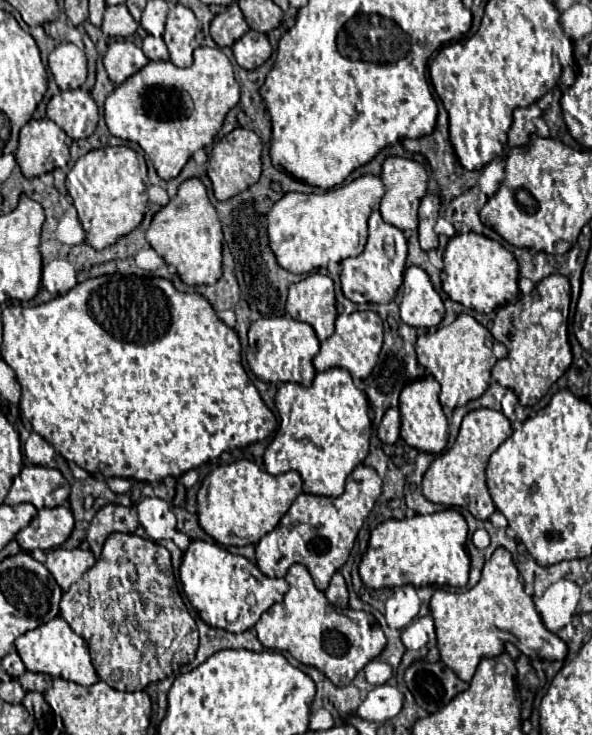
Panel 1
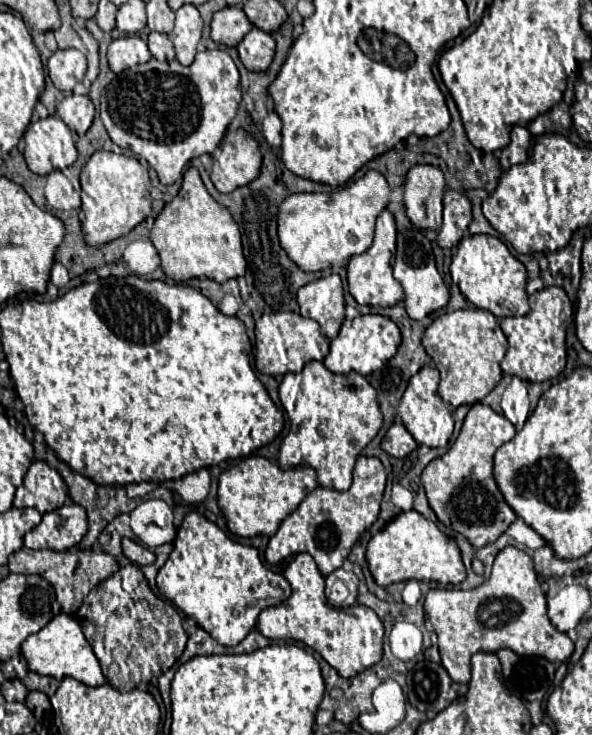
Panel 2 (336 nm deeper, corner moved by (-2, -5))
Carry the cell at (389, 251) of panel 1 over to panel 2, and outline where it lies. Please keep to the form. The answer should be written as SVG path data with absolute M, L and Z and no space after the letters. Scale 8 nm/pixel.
M385 208L379 216L377 216L377 228L375 228L375 240L371 244L369 250L365 250L359 256L353 256L349 266L347 266L347 284L349 284L349 292L353 294L353 298L359 304L369 304L369 306L395 306L403 300L403 288L401 284L393 278L393 268L391 268L391 260L393 260L393 250L395 250L395 220L393 214Z

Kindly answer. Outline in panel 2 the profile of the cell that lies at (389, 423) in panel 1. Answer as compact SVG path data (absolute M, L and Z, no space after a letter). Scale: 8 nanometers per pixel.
M395 422L387 430L387 434L381 442L381 448L393 458L405 458L409 452L413 452L417 448L417 442L401 422Z

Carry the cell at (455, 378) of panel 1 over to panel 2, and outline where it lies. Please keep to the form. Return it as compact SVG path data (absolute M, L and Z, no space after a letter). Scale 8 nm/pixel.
M461 308L449 314L441 314L433 320L433 324L425 330L423 336L423 346L427 350L427 354L433 358L435 368L441 372L441 384L439 384L439 396L443 398L445 404L449 404L451 408L457 406L471 406L475 402L481 402L501 380L501 360L507 352L507 338L497 322L497 318L489 312L489 310L481 310L481 308Z

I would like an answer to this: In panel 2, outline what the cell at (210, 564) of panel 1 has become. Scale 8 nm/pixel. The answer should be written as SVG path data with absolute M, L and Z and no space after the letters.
M197 512L183 518L173 550L157 574L157 588L223 646L239 644L255 628L261 610L291 596L291 584L263 566L257 548L233 542L217 524Z

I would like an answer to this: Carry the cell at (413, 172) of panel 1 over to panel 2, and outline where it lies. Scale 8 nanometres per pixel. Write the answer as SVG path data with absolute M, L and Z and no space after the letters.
M413 166L405 178L405 208L417 228L439 230L445 180L437 166Z

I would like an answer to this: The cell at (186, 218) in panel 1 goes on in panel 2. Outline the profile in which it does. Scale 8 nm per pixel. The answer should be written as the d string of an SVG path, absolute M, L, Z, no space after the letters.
M193 166L185 172L179 194L167 202L161 214L155 218L151 242L161 256L161 268L165 270L165 276L177 282L201 276L215 282L225 282L229 278L243 276L247 268L237 222L225 206L211 198L197 168Z

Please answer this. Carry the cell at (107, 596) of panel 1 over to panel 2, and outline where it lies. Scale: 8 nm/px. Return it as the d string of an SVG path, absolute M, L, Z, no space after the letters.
M123 566L93 594L95 600L99 600L101 612L91 614L87 604L89 600L85 600L85 604L77 612L77 618L83 626L85 638L89 640L95 656L101 662L101 670L107 682L113 688L129 692L141 682L149 682L153 676L159 678L183 654L187 634L183 630L181 616L171 602L165 602L151 592L139 566Z

